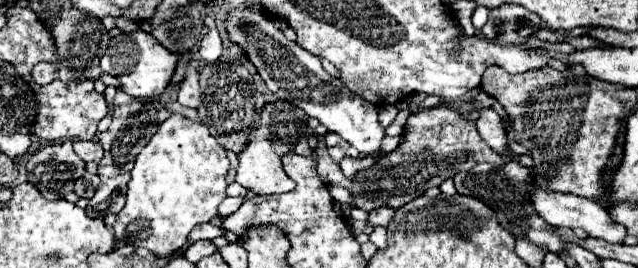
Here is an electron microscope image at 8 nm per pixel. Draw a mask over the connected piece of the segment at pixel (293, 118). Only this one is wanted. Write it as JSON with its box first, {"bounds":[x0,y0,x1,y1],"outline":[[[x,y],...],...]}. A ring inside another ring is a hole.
{"bounds":[236,100,310,194],"outline":[[[284,100],[266,104],[260,114],[260,126],[250,132],[244,150],[238,154],[240,164],[236,168],[236,182],[242,184],[244,188],[254,190],[256,194],[290,192],[294,188],[294,182],[286,176],[282,168],[282,156],[292,152],[296,142],[308,136],[310,136],[310,126],[308,126],[308,114],[304,114],[304,110]]]}

